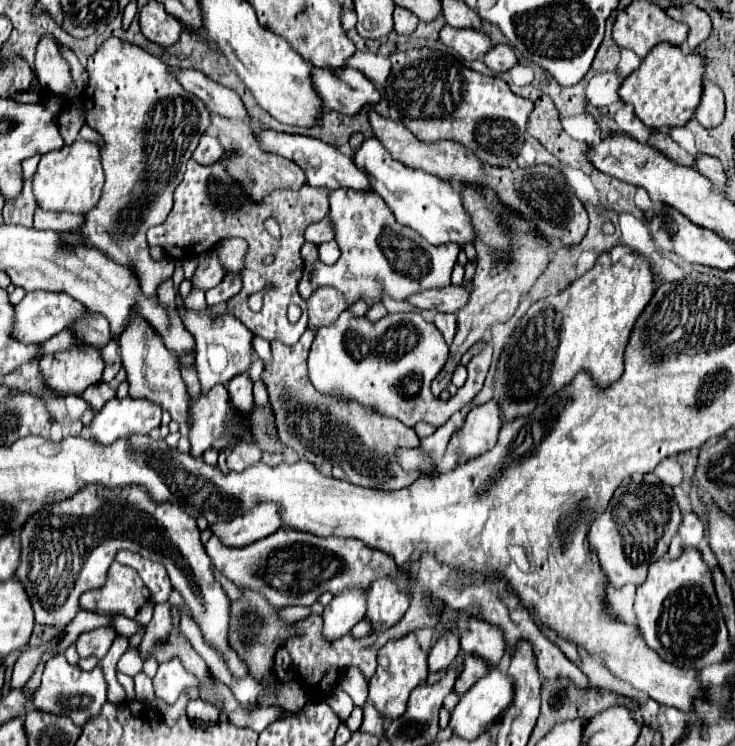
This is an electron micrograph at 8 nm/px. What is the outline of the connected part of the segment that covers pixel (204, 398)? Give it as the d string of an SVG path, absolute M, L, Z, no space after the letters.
M215 385L207 395L201 395L195 403L191 403L191 455L199 457L205 449L211 447L215 437L223 437L223 425L227 425L227 417L231 417L231 401L227 397L225 385Z

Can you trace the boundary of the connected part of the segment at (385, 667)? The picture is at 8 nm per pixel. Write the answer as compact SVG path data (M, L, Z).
M409 633L397 641L389 641L385 647L381 647L379 667L373 675L373 679L369 681L369 699L373 701L373 705L381 717L397 719L405 713L409 693L429 674L427 657L428 652L419 647L415 633Z

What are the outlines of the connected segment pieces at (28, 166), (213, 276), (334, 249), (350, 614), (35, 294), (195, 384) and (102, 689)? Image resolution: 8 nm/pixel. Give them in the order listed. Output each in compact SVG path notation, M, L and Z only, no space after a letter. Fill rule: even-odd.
M35 155L35 157L29 157L29 159L25 159L25 161L21 163L23 181L27 181L27 179L31 179L31 177L33 177L33 173L35 173L35 169L37 169L37 163L39 163L39 155Z
M207 251L207 253L199 255L199 265L195 269L195 277L191 279L191 283L193 283L195 289L207 291L207 289L219 285L223 275L225 275L225 271L223 271L223 267L221 267L221 263L217 259L217 253Z
M329 241L329 243L323 243L319 245L319 261L331 265L339 259L339 247L335 241Z
M347 589L333 597L323 611L323 637L335 641L365 617L365 589Z
M31 291L15 309L15 337L23 343L43 343L53 335L69 329L73 323L87 319L91 311L83 309L79 301L67 297L67 293L51 293L51 291Z
M189 367L187 371L183 371L181 377L183 377L185 385L187 385L189 395L191 395L193 399L197 399L197 397L199 397L199 379L197 379L197 375L195 375L195 367Z
M57 653L45 663L43 679L33 699L37 709L53 715L65 715L79 727L83 727L87 721L97 717L105 701L107 701L107 681L105 681L103 669L97 665L91 671L81 671L77 665L67 663L63 653Z

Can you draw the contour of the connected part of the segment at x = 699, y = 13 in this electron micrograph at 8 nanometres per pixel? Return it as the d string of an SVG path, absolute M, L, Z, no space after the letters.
M693 3L669 7L667 15L675 21L685 21L689 25L689 49L695 49L711 35L711 17Z

